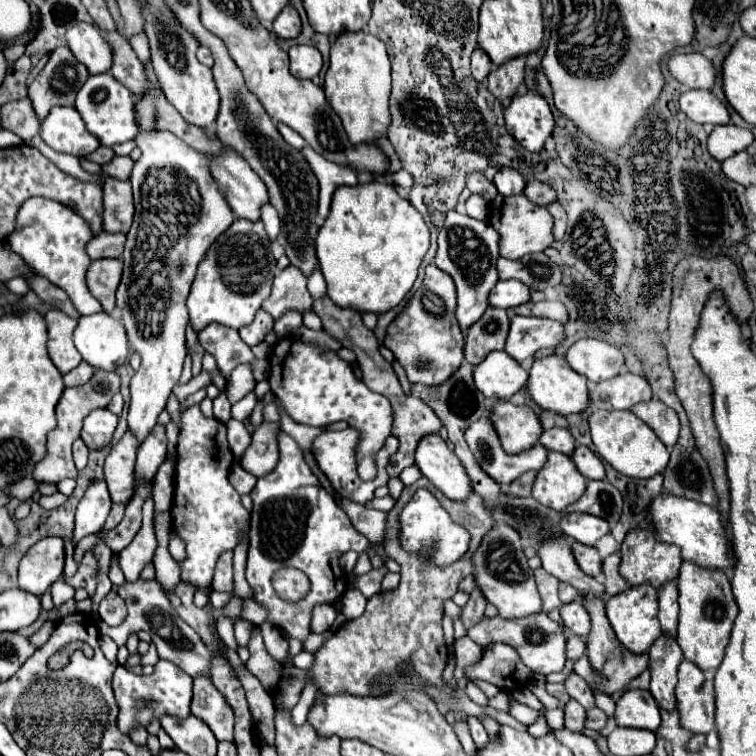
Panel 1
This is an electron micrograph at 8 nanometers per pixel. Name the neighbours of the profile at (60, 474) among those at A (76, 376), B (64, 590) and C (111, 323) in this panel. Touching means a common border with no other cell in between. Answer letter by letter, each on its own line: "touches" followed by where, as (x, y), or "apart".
A: touches (83, 383)
B: apart
C: touches (104, 369)

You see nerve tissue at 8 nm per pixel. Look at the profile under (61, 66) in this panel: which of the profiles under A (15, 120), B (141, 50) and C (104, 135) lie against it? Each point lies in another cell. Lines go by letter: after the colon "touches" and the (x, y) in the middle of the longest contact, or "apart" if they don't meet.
A: touches (34, 108)
B: apart
C: touches (79, 89)

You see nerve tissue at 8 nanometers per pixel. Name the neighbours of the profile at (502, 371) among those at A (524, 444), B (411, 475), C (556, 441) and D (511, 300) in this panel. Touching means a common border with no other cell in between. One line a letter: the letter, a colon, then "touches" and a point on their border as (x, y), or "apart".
A: touches (500, 400)
B: apart
C: apart
D: apart

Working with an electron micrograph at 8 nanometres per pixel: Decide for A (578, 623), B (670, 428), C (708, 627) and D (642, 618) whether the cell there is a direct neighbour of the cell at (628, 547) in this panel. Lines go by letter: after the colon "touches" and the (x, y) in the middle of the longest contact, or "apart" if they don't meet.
A: apart
B: apart
C: touches (679, 569)
D: touches (645, 583)

